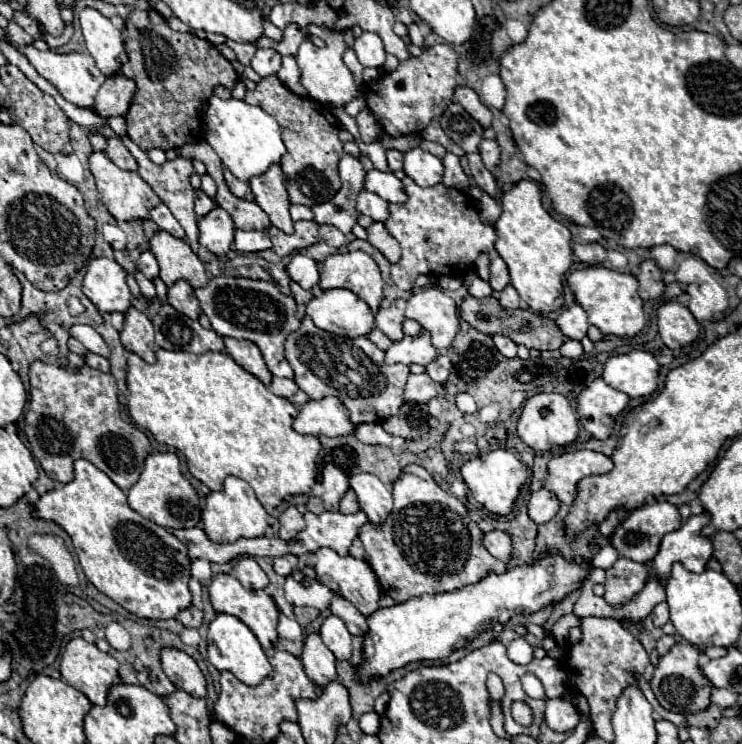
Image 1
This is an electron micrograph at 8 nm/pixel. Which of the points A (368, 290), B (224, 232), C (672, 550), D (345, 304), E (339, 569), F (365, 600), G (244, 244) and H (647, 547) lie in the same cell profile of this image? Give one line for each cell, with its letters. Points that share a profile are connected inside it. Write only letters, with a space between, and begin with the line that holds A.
A
B
C
D
E F
G
H

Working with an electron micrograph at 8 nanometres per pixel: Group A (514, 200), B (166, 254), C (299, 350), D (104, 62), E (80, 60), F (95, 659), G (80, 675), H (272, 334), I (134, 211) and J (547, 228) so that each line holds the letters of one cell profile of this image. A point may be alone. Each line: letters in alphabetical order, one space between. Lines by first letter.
A J
B
C
D
E
F G
H
I

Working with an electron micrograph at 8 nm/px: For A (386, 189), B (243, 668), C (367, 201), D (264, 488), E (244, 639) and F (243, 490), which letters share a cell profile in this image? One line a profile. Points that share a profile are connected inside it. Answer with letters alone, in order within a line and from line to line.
A
B E
C
D
F

